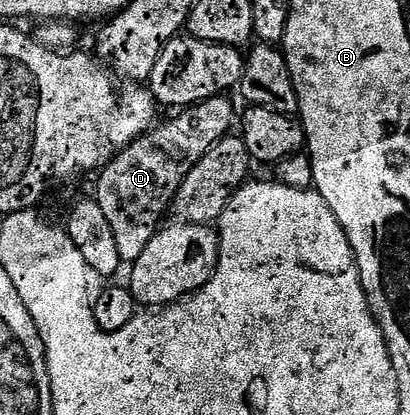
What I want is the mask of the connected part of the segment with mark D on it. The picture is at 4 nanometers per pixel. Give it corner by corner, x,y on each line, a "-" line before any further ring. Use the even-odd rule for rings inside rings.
216,95
210,99
204,99
194,107
186,107
178,110
174,119
169,119
166,123
158,122
149,128
144,135
127,145
110,163
100,168
97,179
97,193
95,200
99,208
103,209
103,214
107,217
107,222
111,225
111,230
115,233
116,248
119,249
119,257
122,264
131,265
147,249
147,241
159,230
160,221
173,206
173,198
183,185
183,177
195,169
195,165
218,143
220,139
226,138
230,134
229,126
234,126
233,103
225,95

